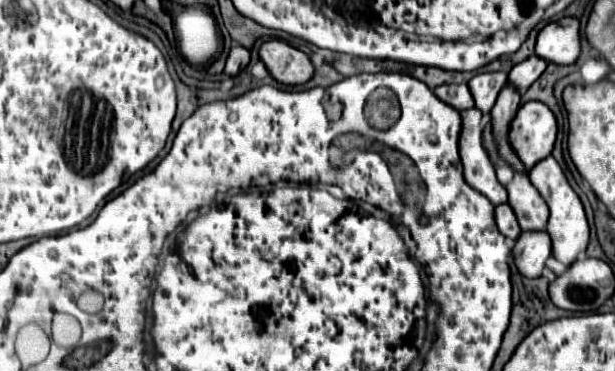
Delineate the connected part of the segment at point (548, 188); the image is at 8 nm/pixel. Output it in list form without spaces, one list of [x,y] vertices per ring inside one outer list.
[[[547,157],[547,159],[539,161],[529,171],[529,179],[531,179],[533,187],[541,193],[541,197],[545,199],[545,203],[549,205],[549,211],[551,211],[549,223],[547,223],[547,233],[553,243],[553,257],[569,267],[579,257],[579,253],[583,253],[587,249],[587,243],[589,243],[589,225],[587,225],[587,217],[585,217],[581,199],[567,183],[567,177],[561,171],[555,157]]]

